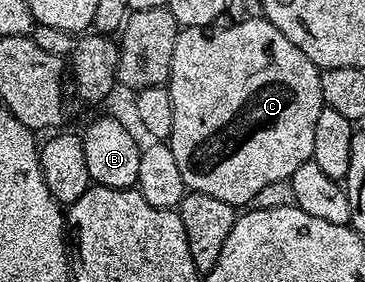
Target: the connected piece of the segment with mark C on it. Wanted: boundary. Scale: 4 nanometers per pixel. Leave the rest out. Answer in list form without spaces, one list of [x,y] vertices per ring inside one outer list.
[[[243,18],[238,22],[228,24],[231,25],[221,29],[220,32],[207,31],[202,28],[183,28],[179,33],[177,42],[173,46],[173,62],[169,81],[171,101],[173,102],[173,130],[169,143],[173,150],[173,159],[177,161],[177,167],[181,169],[181,178],[188,190],[209,194],[212,198],[221,198],[221,202],[247,206],[250,205],[253,196],[260,193],[269,182],[290,180],[291,175],[297,170],[297,166],[301,166],[305,161],[311,159],[313,130],[317,127],[317,114],[321,114],[325,105],[321,98],[321,82],[319,81],[321,69],[310,61],[277,26],[264,18]]]

